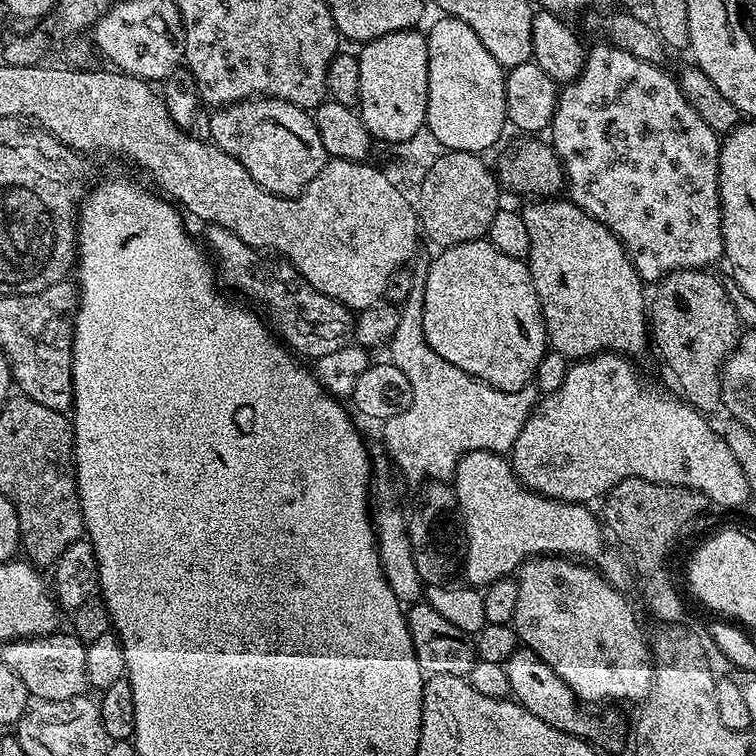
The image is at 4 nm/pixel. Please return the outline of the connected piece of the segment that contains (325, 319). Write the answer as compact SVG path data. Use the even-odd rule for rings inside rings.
M217 224L211 225L207 231L206 248L214 261L215 271L223 287L233 288L244 296L253 296L260 303L259 311L269 329L297 357L315 358L344 347L354 332L354 316L349 308L334 298L314 290L314 286L310 286L310 282L302 279L291 264L287 262L276 262L280 263L276 265L263 264L260 261L261 253L246 242L242 242L238 234Z

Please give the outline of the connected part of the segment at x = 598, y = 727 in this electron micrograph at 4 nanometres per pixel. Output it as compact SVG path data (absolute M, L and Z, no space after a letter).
M517 647L516 652L510 654L510 658L504 663L504 669L510 677L510 690L516 703L530 710L530 714L542 718L542 722L554 726L559 732L581 737L600 750L605 748L608 752L616 752L623 746L624 735L627 732L629 735L630 732L629 721L628 724L624 721L623 714L615 712L612 709L615 707L608 706L600 710L605 712L591 716L587 712L589 709L582 706L582 701L574 694L574 690L570 690L570 686L566 686L566 682L562 682L562 678L558 678L558 674L554 674L554 670L550 670L550 666L546 666L546 662L542 662L542 658L534 654L534 650Z

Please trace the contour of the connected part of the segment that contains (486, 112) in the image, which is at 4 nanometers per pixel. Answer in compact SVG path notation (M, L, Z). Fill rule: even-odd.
M441 15L440 20L436 20L432 24L432 29L427 29L428 37L428 105L426 106L426 132L429 132L438 143L441 149L449 152L475 152L484 154L487 148L492 148L500 140L500 135L506 129L506 121L508 119L508 111L506 110L506 86L504 78L505 69L500 67L498 62L494 62L494 57L490 55L490 50L486 50L486 46L482 46L482 41L478 39L478 34L474 34L474 30L470 30L470 26L466 26L466 22L462 22L453 16Z

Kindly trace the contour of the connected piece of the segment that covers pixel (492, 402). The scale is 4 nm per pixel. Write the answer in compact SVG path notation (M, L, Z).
M410 288L410 294L405 298L400 308L398 326L394 329L391 340L386 345L390 363L398 366L402 374L410 382L412 401L410 410L398 414L394 418L383 421L384 444L391 463L398 469L399 475L405 481L420 480L419 482L448 482L455 477L456 464L463 456L478 450L511 453L518 434L522 434L522 426L526 426L529 414L538 403L538 393L535 387L519 388L513 392L503 392L470 374L466 370L458 370L446 358L442 358L426 342L426 334L422 330L422 312L420 311L420 288Z

